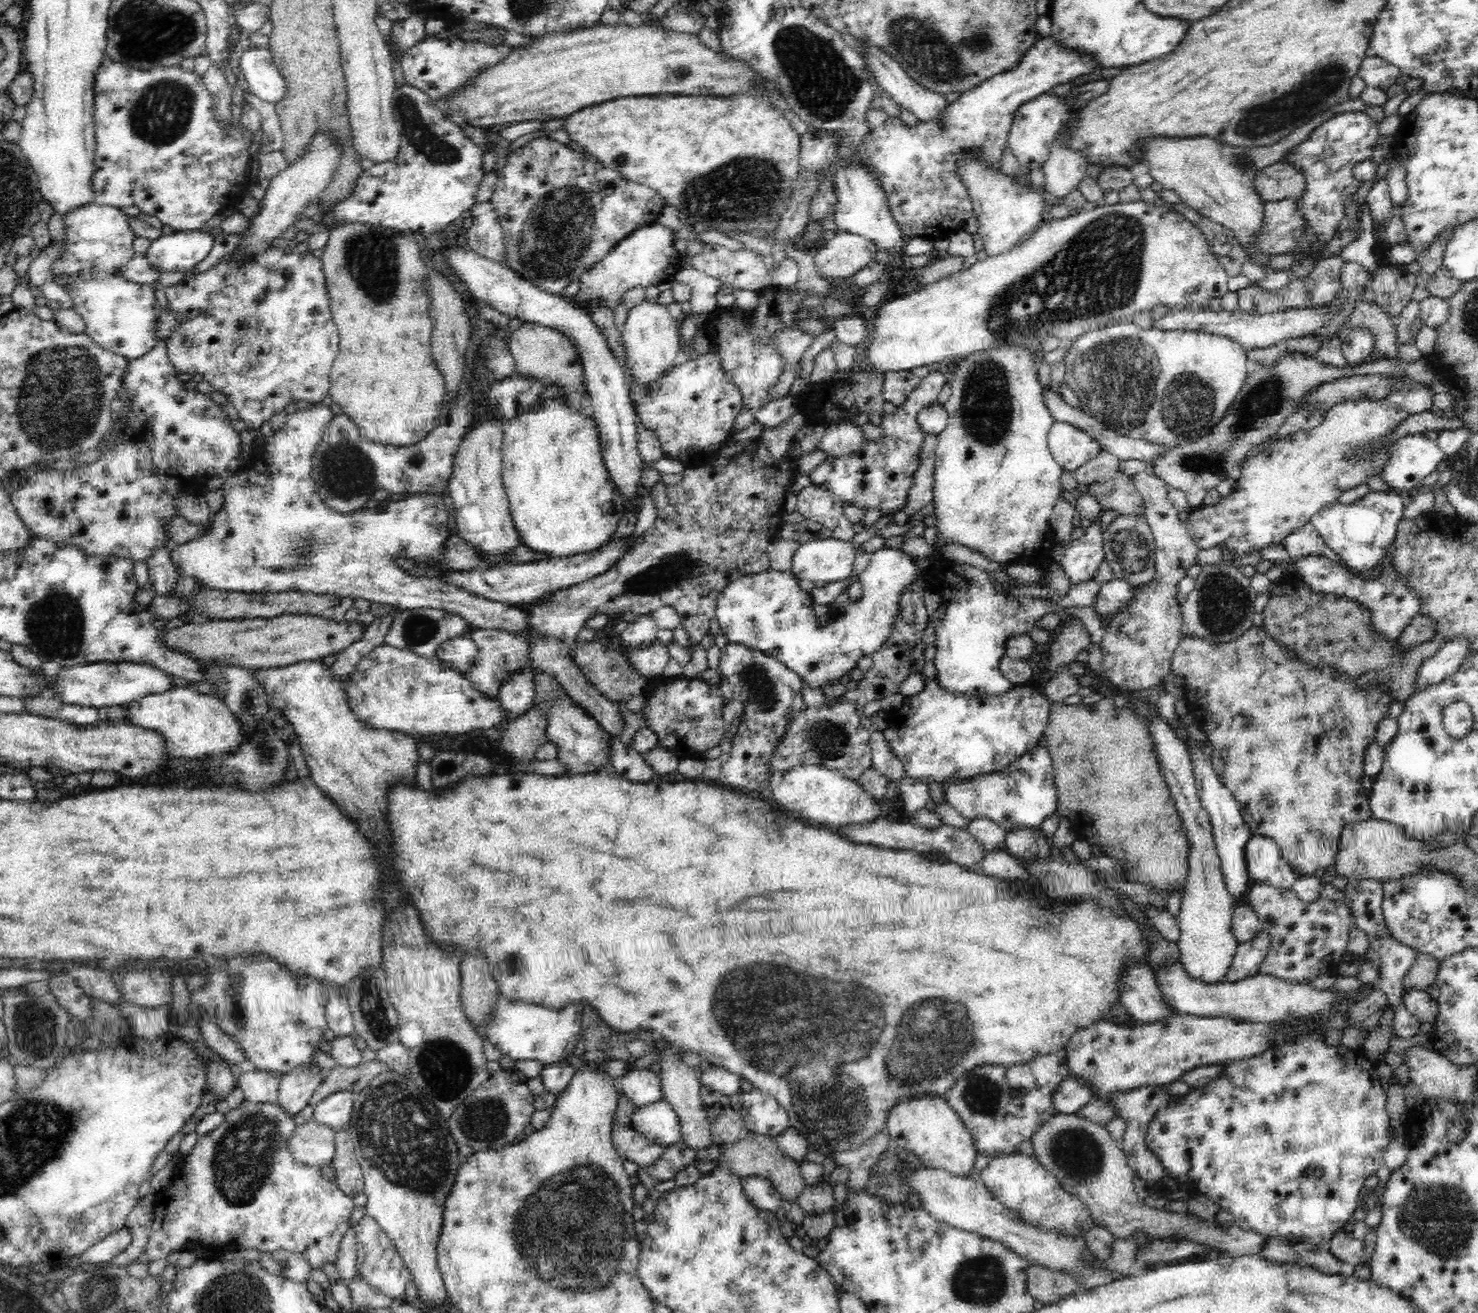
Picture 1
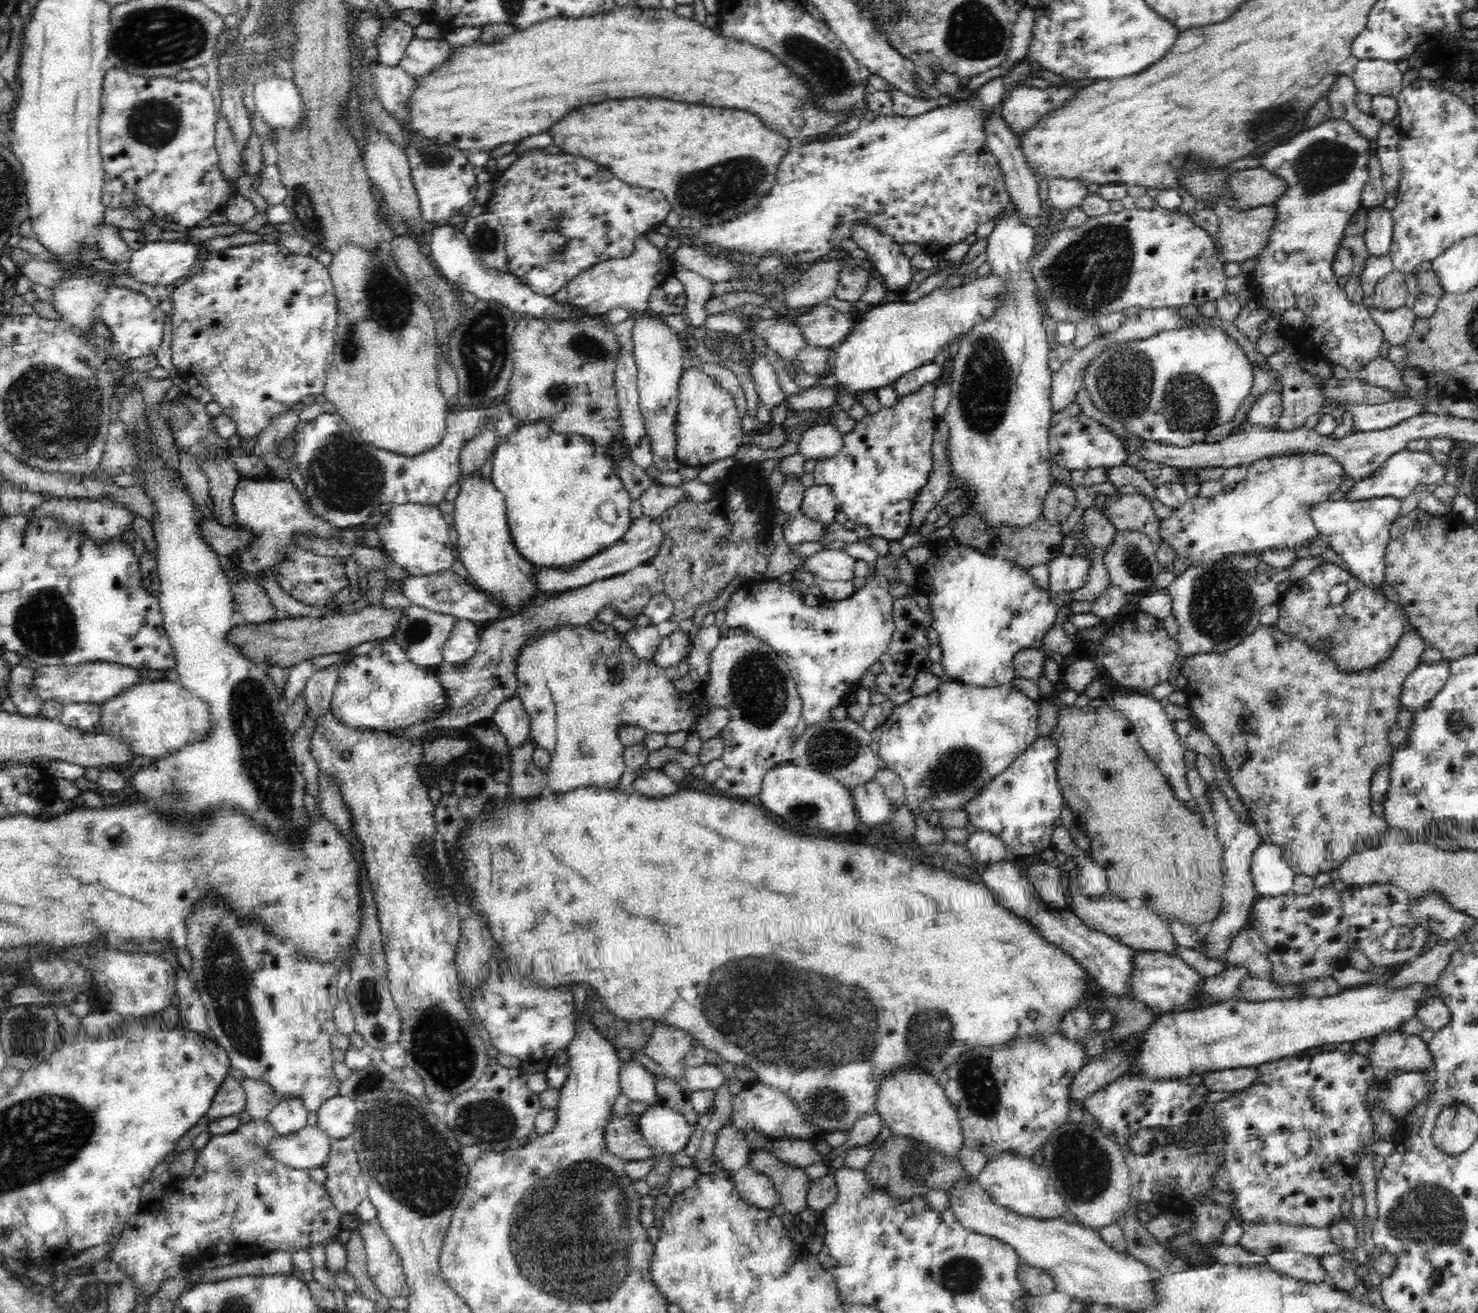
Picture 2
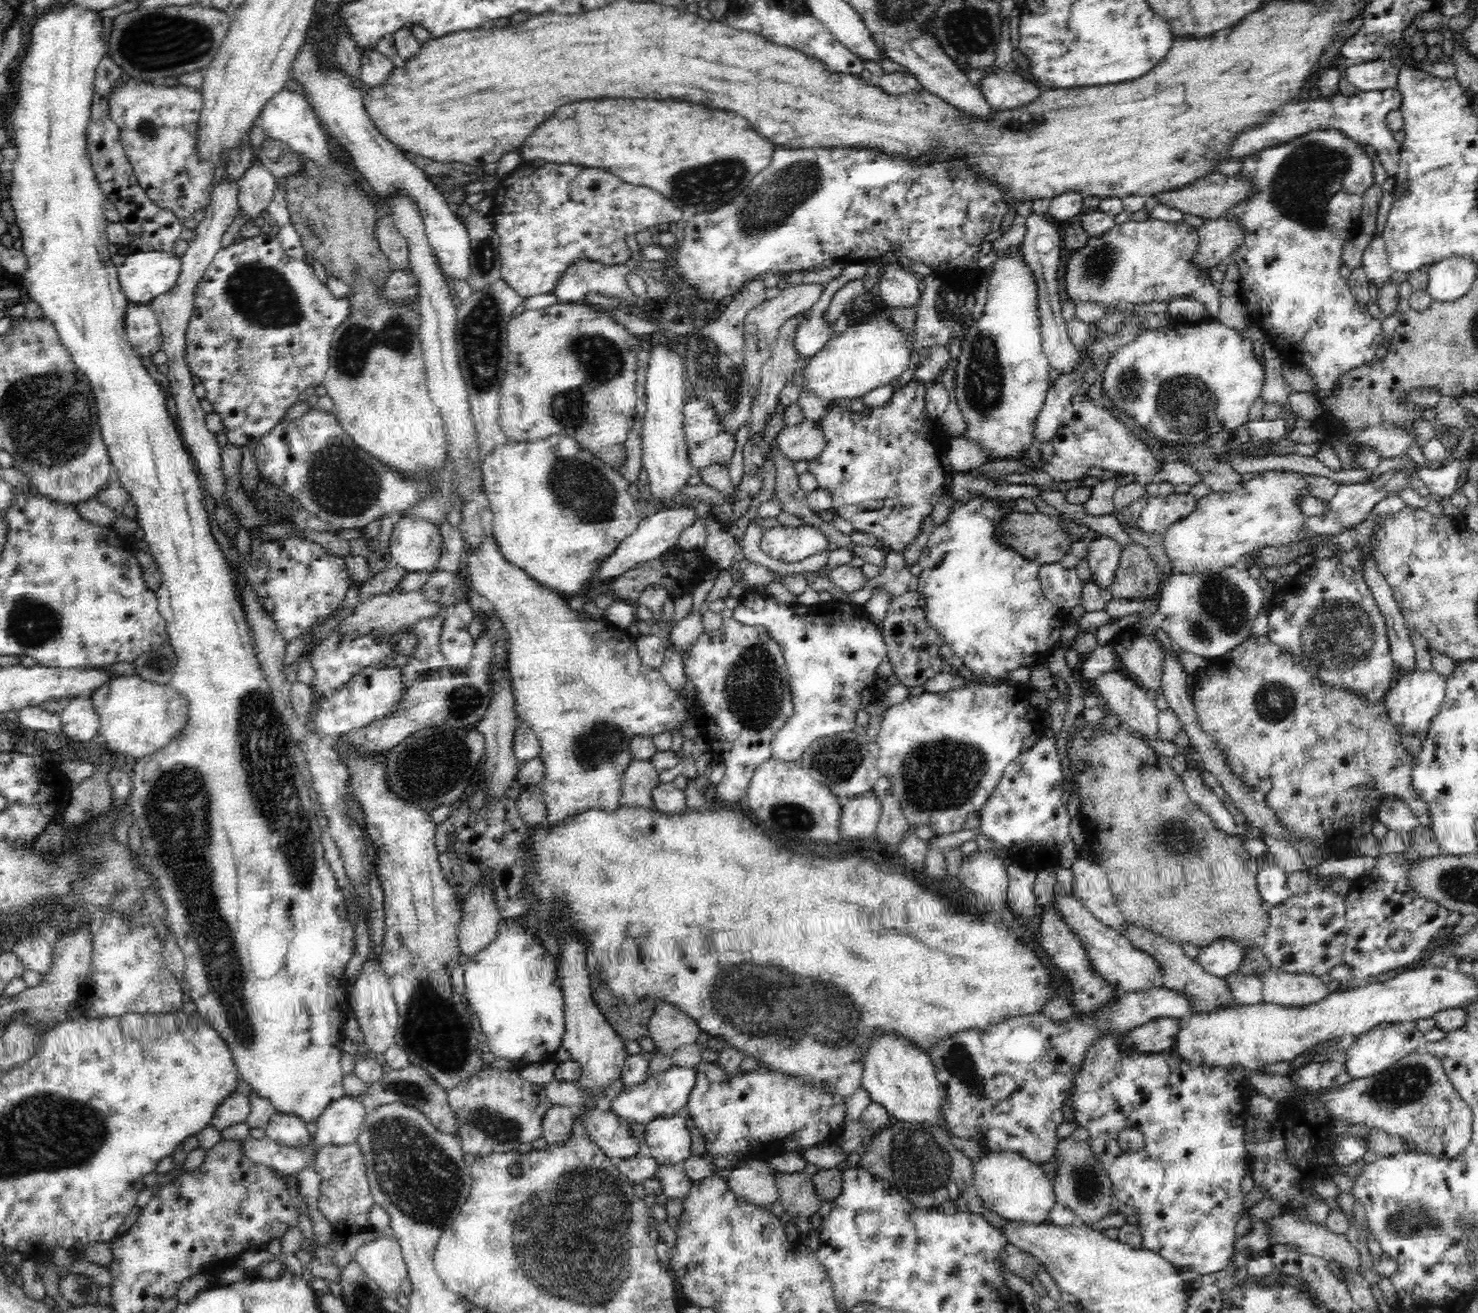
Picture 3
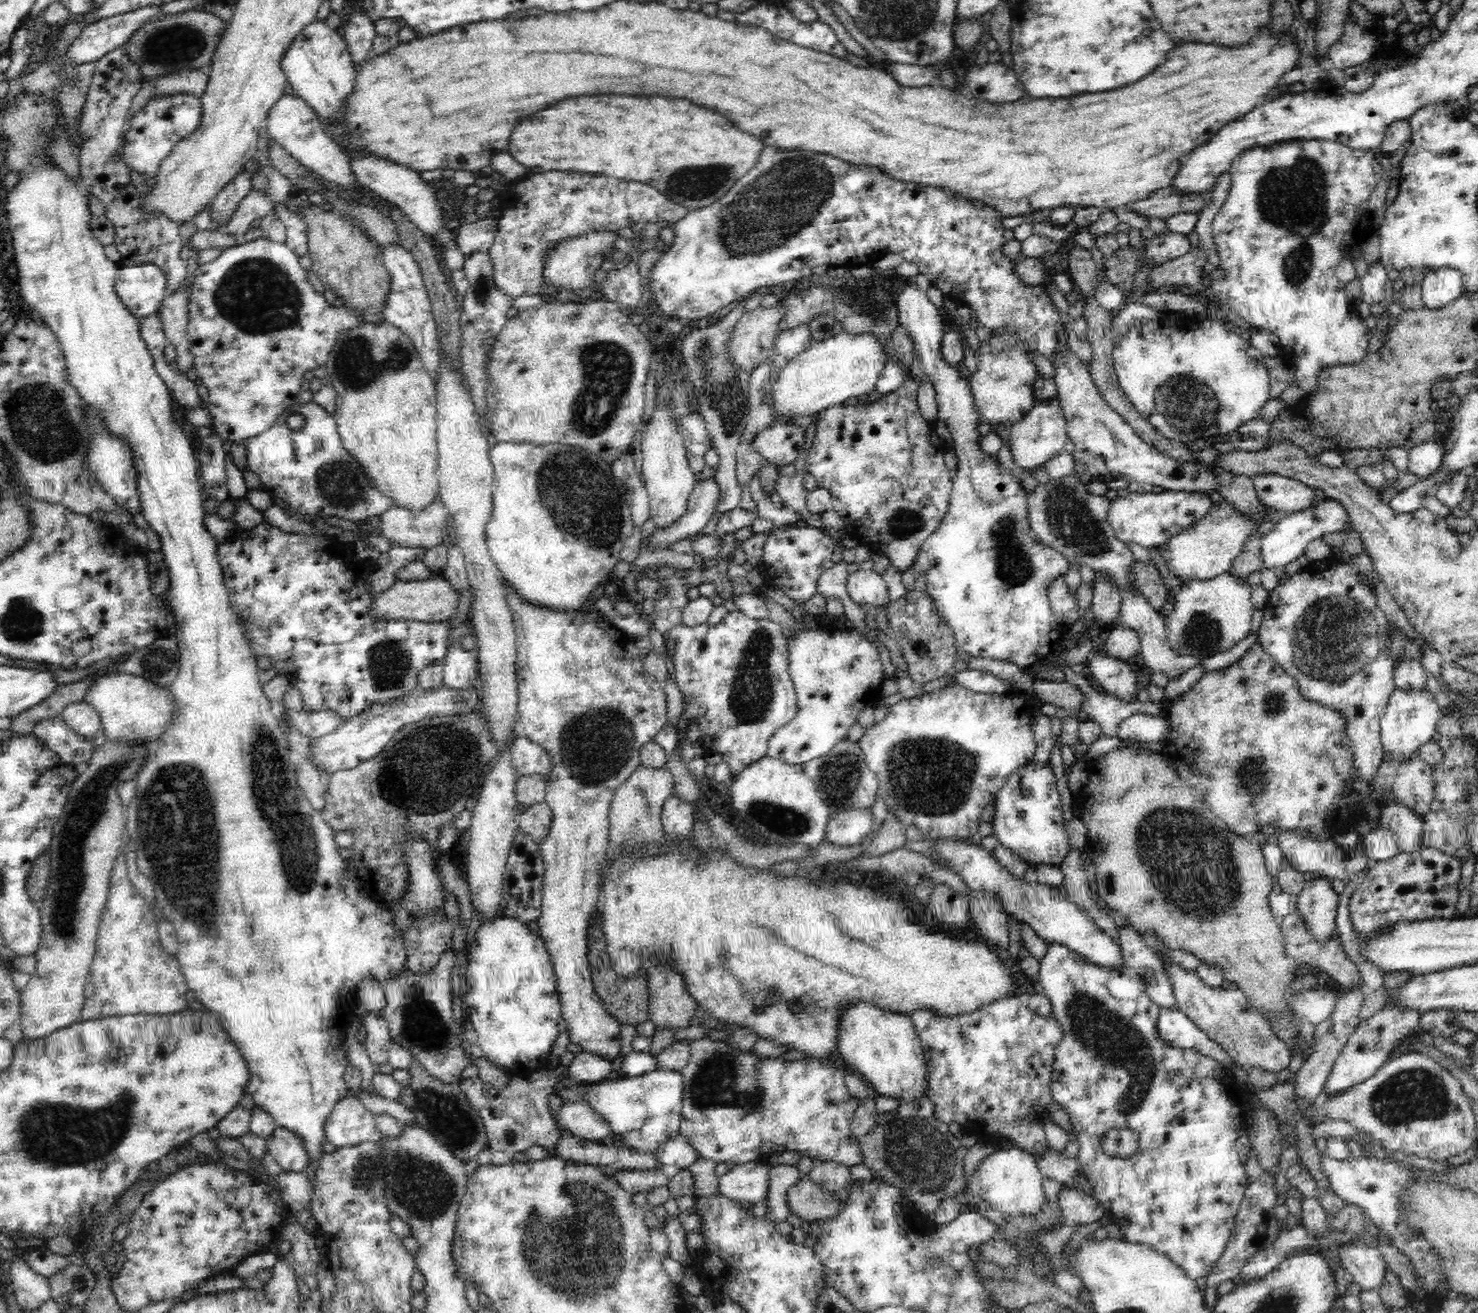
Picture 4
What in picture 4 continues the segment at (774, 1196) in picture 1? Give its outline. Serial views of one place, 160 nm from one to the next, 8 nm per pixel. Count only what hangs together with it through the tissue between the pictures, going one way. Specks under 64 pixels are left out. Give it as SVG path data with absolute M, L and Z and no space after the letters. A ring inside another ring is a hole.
M764 1161L731 1164L727 1172L719 1177L719 1191L731 1201L747 1205L766 1201L768 1172L768 1165Z

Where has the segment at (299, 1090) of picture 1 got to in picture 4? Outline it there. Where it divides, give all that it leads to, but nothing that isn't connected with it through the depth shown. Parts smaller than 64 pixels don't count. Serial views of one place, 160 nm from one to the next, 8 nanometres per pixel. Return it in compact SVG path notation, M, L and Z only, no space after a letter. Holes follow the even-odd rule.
M277 1126L267 1138L267 1151L283 1171L304 1171L307 1167L307 1154L301 1142L301 1138L294 1136L294 1133Z

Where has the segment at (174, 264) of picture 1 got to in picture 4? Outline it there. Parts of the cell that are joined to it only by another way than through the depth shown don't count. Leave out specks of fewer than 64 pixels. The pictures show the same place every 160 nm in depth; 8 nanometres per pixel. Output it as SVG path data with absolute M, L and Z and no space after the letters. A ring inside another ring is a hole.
M122 260L115 279L115 293L136 319L157 313L158 305L167 296L166 274L156 264Z

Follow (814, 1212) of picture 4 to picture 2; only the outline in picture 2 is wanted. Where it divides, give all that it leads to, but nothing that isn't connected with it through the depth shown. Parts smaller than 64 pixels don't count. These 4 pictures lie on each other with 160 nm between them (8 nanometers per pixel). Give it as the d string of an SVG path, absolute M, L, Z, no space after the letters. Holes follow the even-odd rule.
M758 1149L749 1154L746 1166L753 1167L772 1179L779 1204L788 1213L796 1215L808 1208L807 1192L811 1179L806 1176L803 1168L782 1162L772 1151Z

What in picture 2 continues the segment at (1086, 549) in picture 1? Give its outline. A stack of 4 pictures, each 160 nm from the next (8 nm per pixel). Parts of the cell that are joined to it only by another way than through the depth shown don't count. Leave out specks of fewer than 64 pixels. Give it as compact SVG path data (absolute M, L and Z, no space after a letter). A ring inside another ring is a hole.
M1076 552L1069 555L1062 554L1047 565L1051 596L1056 596L1059 600L1067 600L1072 591L1086 584L1088 572L1092 568L1092 559Z

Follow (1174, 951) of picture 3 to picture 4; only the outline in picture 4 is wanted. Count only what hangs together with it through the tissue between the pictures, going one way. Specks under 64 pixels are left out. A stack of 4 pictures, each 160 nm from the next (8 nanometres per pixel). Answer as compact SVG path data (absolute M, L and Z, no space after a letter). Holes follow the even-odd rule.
M1167 956L1163 960L1163 968L1176 998L1175 1009L1183 1012L1214 1042L1222 1045L1232 1060L1248 1069L1262 1067L1274 1073L1288 1067L1290 1053L1287 1052L1286 1043L1271 1032L1270 1025L1255 1013L1239 990L1226 990L1226 987L1221 986L1210 987L1202 981L1197 970L1184 970L1173 964Z

